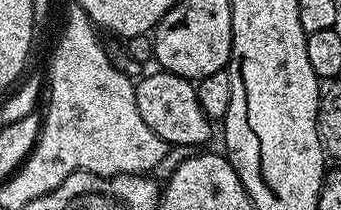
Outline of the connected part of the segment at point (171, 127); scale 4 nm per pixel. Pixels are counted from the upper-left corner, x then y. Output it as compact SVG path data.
M153 69L153 72L141 75L135 83L135 105L139 105L139 114L143 121L147 121L147 129L163 137L163 141L174 148L205 143L213 131L214 124L207 117L203 105L199 105L196 86L170 71Z

